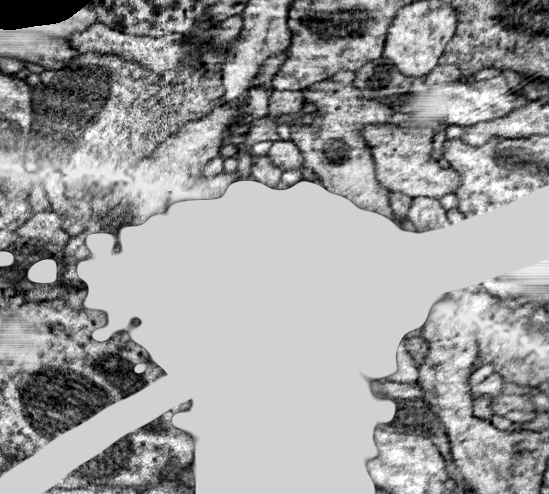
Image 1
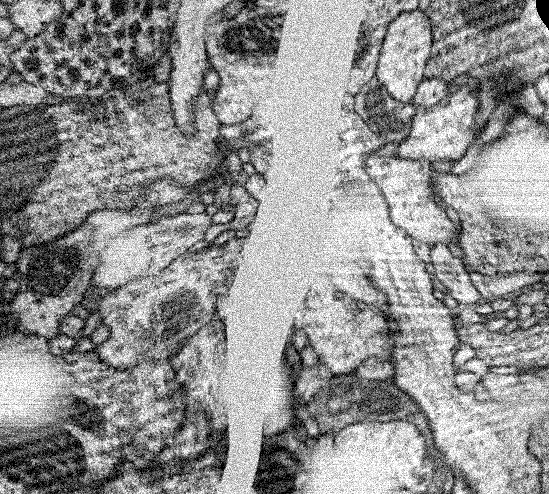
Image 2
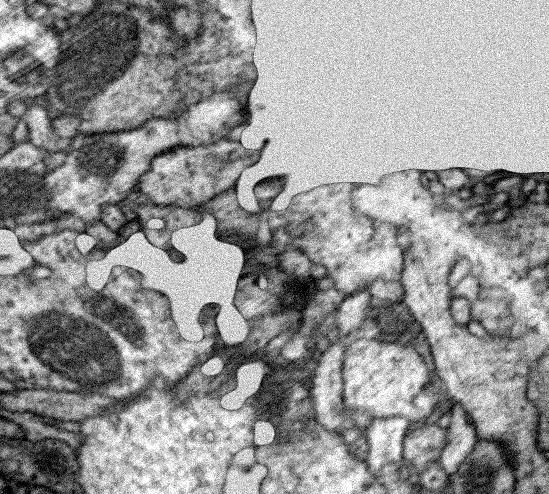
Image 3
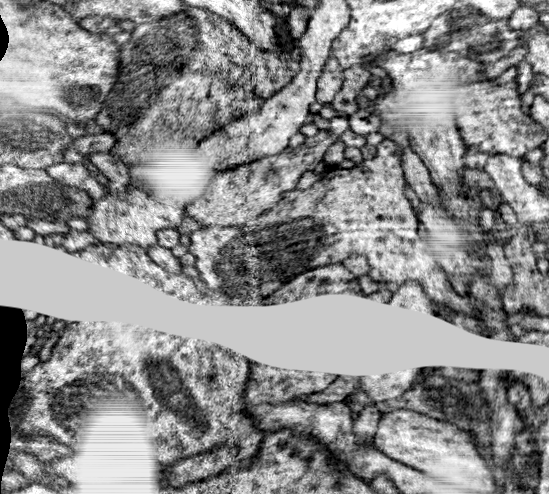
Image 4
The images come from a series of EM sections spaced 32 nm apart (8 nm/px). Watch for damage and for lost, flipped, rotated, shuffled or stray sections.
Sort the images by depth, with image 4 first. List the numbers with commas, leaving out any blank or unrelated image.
4, 1, 3, 2

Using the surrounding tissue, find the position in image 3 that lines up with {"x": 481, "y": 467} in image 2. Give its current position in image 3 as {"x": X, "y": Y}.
{"x": 479, "y": 406}

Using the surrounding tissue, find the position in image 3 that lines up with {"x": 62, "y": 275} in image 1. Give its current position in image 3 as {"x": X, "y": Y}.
{"x": 39, "y": 211}

